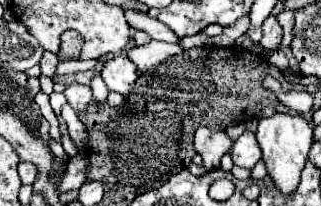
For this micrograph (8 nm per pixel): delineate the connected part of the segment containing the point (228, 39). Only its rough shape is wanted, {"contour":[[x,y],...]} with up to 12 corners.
{"contour":[[249,16],[235,20],[213,38],[213,46],[231,46],[249,28]]}

